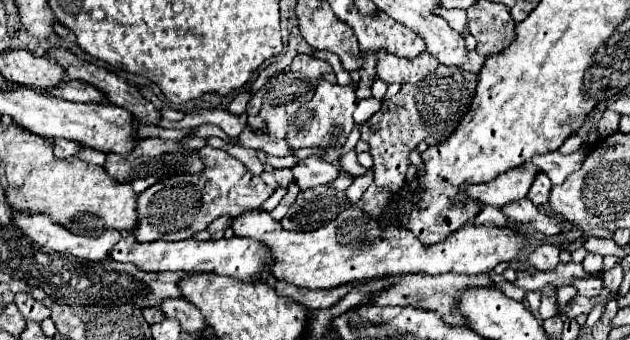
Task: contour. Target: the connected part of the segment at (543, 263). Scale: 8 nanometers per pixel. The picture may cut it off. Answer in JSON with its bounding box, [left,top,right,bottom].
[528,243,560,271]

